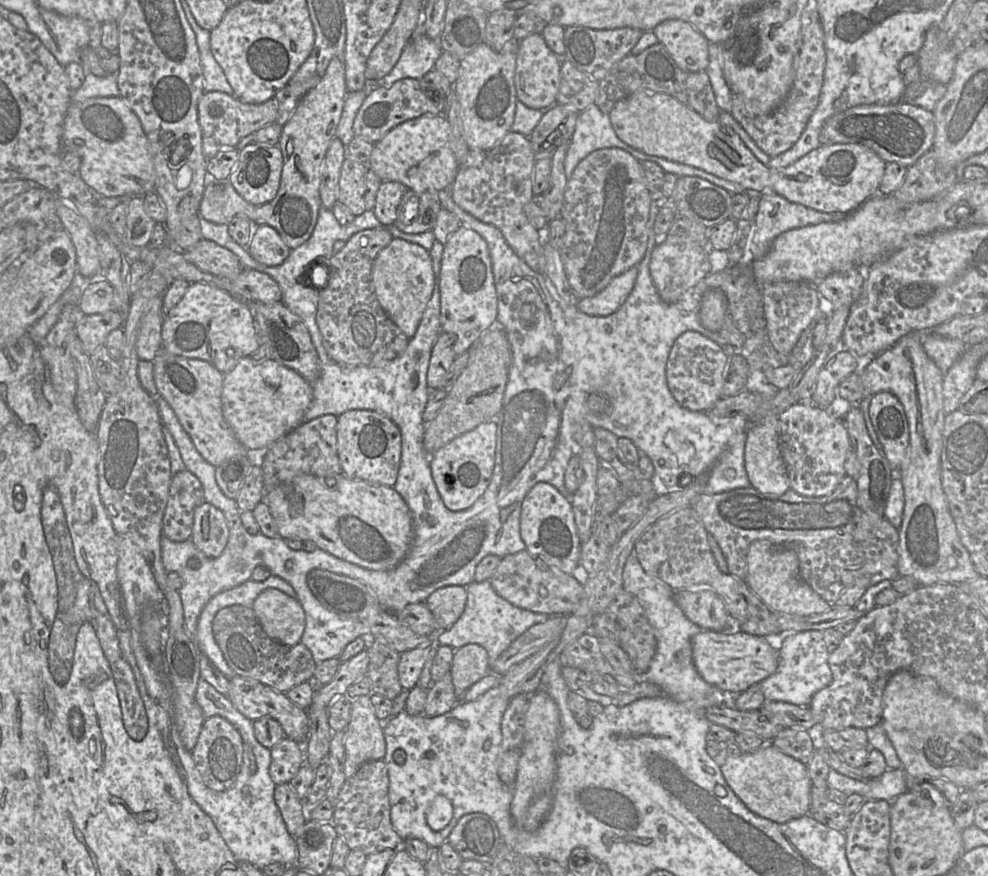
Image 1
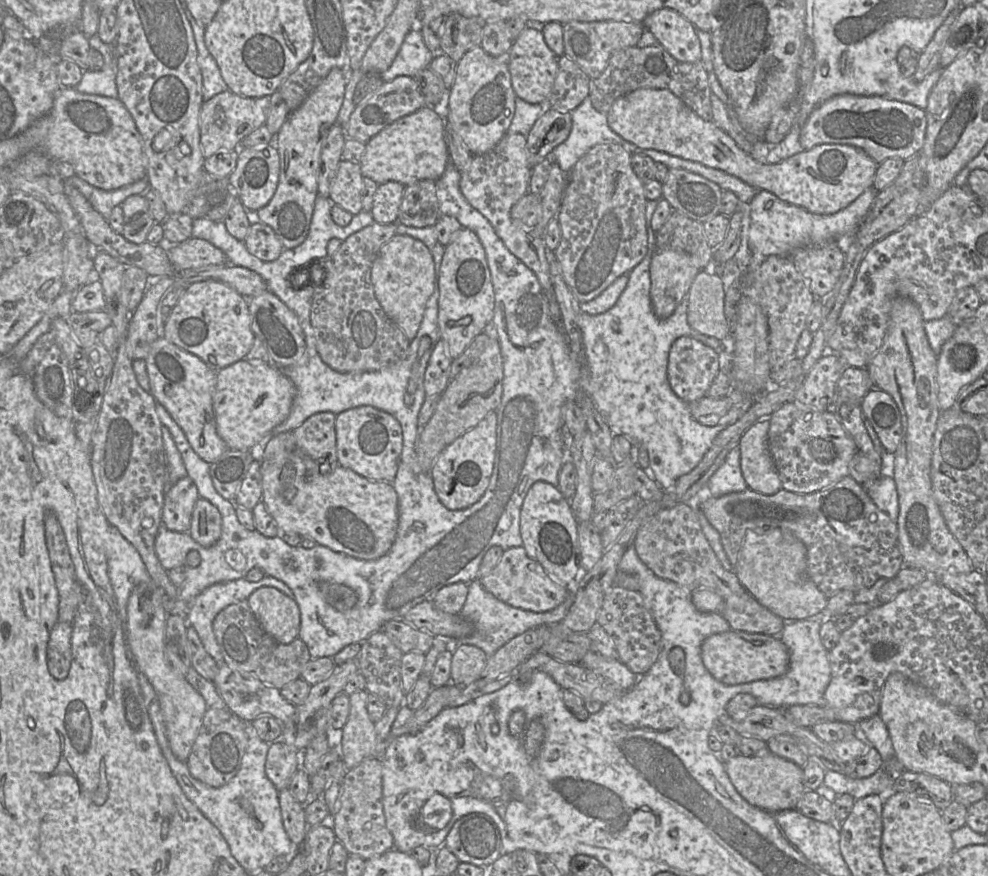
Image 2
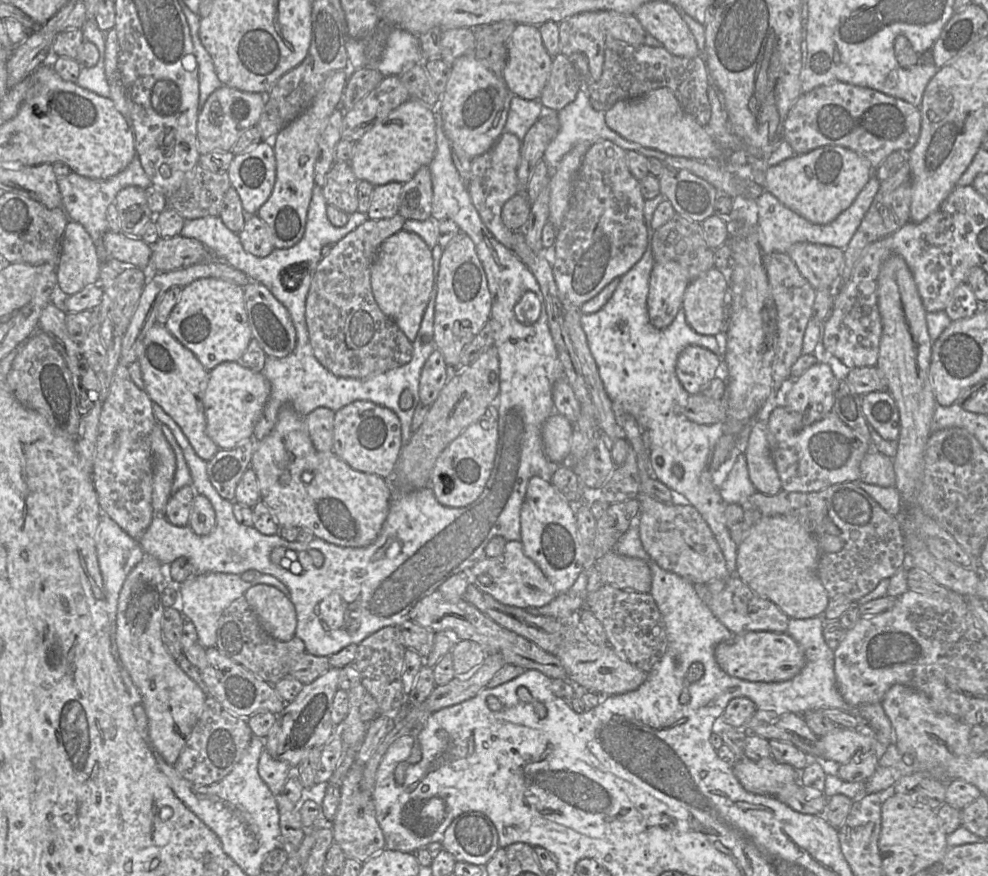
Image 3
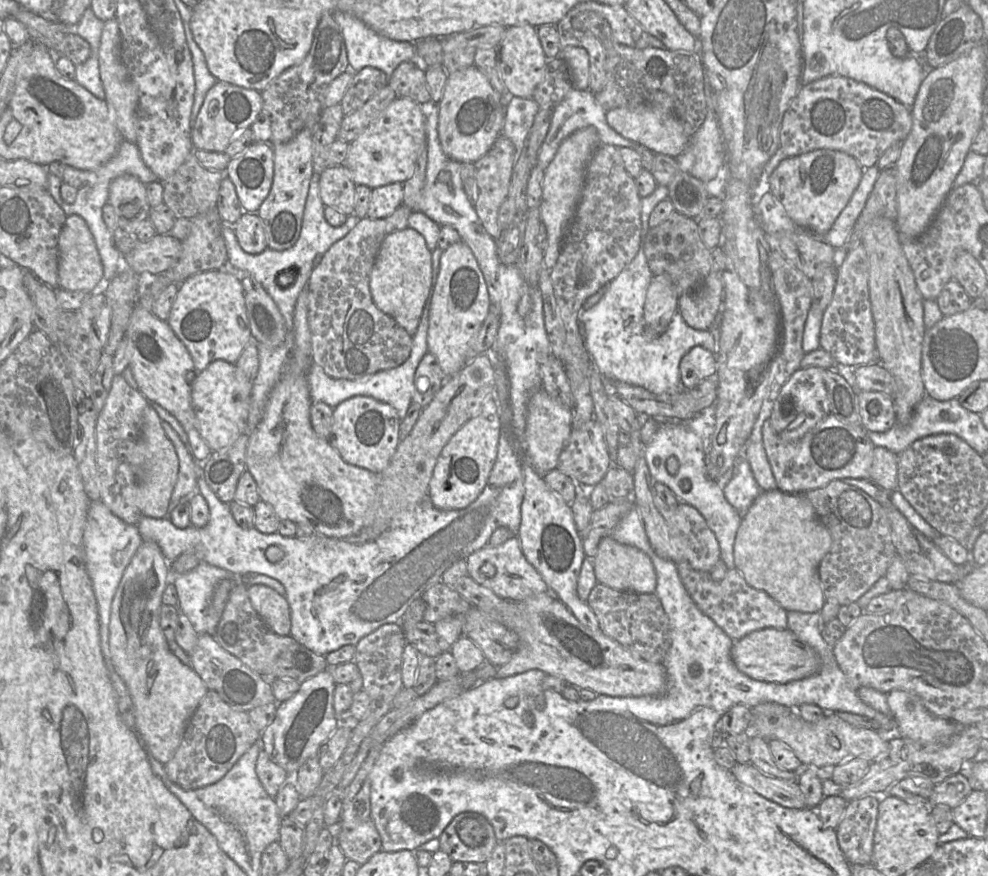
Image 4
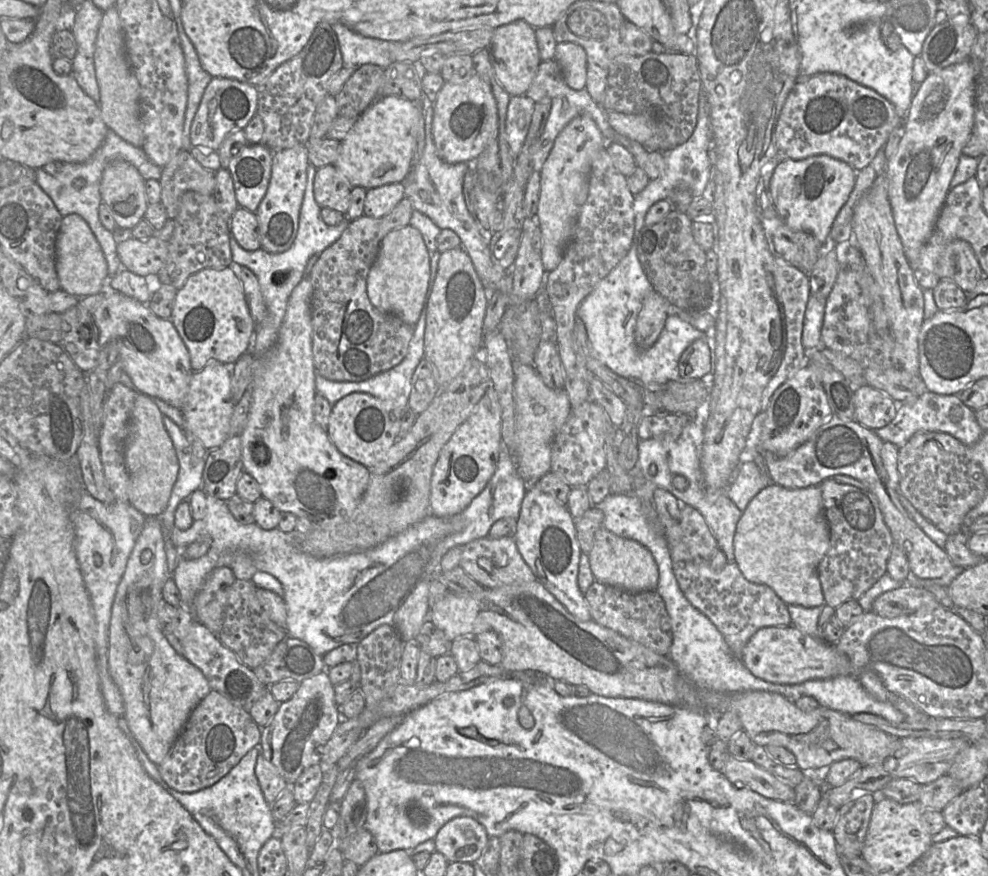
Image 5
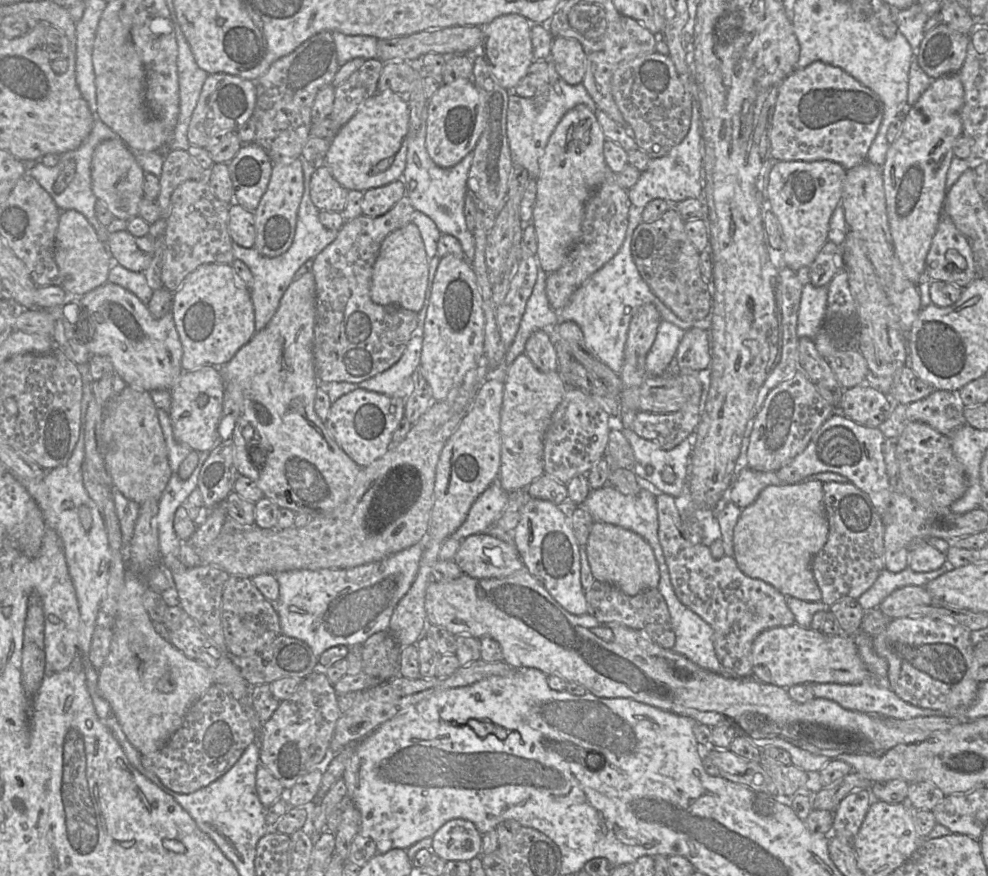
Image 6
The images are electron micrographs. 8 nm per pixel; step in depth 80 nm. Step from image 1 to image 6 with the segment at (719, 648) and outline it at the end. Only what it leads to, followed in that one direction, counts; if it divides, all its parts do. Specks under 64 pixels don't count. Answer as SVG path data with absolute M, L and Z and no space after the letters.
M794 623L761 632L751 649L753 676L759 681L783 688L797 684L858 684L870 677L859 655L854 636L827 635Z

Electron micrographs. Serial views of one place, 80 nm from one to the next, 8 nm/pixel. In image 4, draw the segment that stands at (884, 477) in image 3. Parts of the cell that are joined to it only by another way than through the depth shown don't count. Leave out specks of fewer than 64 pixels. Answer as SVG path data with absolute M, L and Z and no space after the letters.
M875 446L870 481L888 493L898 490L898 455Z

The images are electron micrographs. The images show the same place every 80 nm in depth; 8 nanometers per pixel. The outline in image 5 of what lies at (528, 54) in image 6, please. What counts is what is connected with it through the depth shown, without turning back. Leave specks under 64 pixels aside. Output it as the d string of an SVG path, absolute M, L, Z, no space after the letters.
M516 20L494 28L487 47L495 76L511 96L525 95L542 61L535 36L535 28L524 20Z

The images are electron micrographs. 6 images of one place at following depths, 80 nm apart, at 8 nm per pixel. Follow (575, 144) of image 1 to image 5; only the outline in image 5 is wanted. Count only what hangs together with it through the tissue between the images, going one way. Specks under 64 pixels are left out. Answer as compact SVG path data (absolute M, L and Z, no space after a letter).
M560 81L553 92L551 110L544 130L535 143L532 155L532 168L540 172L555 139L564 127L579 115L589 115L597 124L605 141L616 142L616 133L607 121L607 111L596 103L587 89L574 90L565 81Z

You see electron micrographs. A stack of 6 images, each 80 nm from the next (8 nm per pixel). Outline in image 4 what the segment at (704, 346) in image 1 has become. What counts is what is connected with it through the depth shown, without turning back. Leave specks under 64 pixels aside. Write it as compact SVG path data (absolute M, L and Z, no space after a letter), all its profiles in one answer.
M694 346L681 359L679 374L682 388L692 389L716 376L716 355L702 346Z

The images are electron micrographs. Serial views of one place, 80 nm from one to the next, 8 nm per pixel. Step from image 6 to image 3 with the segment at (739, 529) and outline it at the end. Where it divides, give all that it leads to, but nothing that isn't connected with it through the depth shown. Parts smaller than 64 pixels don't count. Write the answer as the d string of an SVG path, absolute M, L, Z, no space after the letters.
M769 516L754 524L747 536L737 547L736 575L755 593L775 603L789 618L807 619L823 616L830 597L819 575L818 563L823 553L838 552L843 541L834 535L815 537L795 518L787 516Z

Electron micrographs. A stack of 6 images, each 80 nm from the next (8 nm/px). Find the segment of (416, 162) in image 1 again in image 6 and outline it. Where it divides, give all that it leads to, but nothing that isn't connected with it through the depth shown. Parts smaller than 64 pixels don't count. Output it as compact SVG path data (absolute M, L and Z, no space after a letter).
M391 90L377 92L359 107L351 119L339 129L331 140L324 165L333 177L347 190L367 191L401 179L406 167L409 146L410 110L406 96Z

